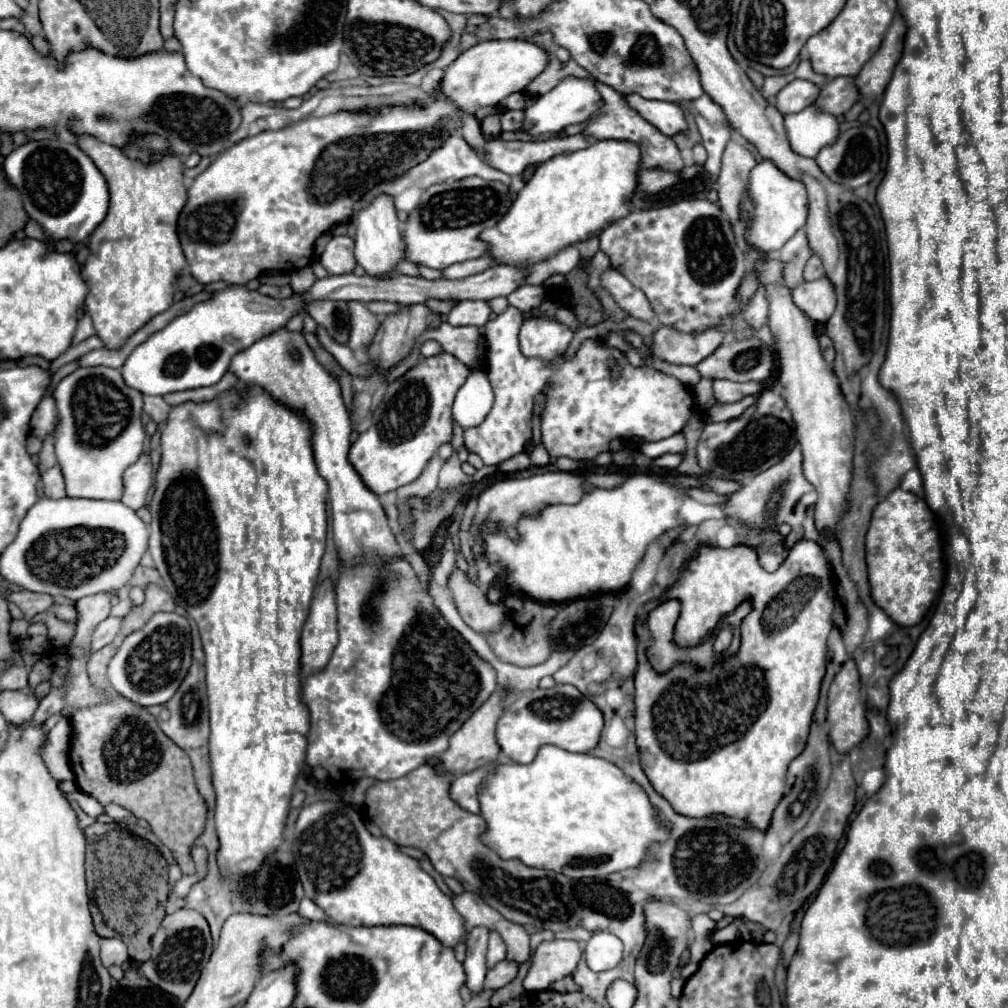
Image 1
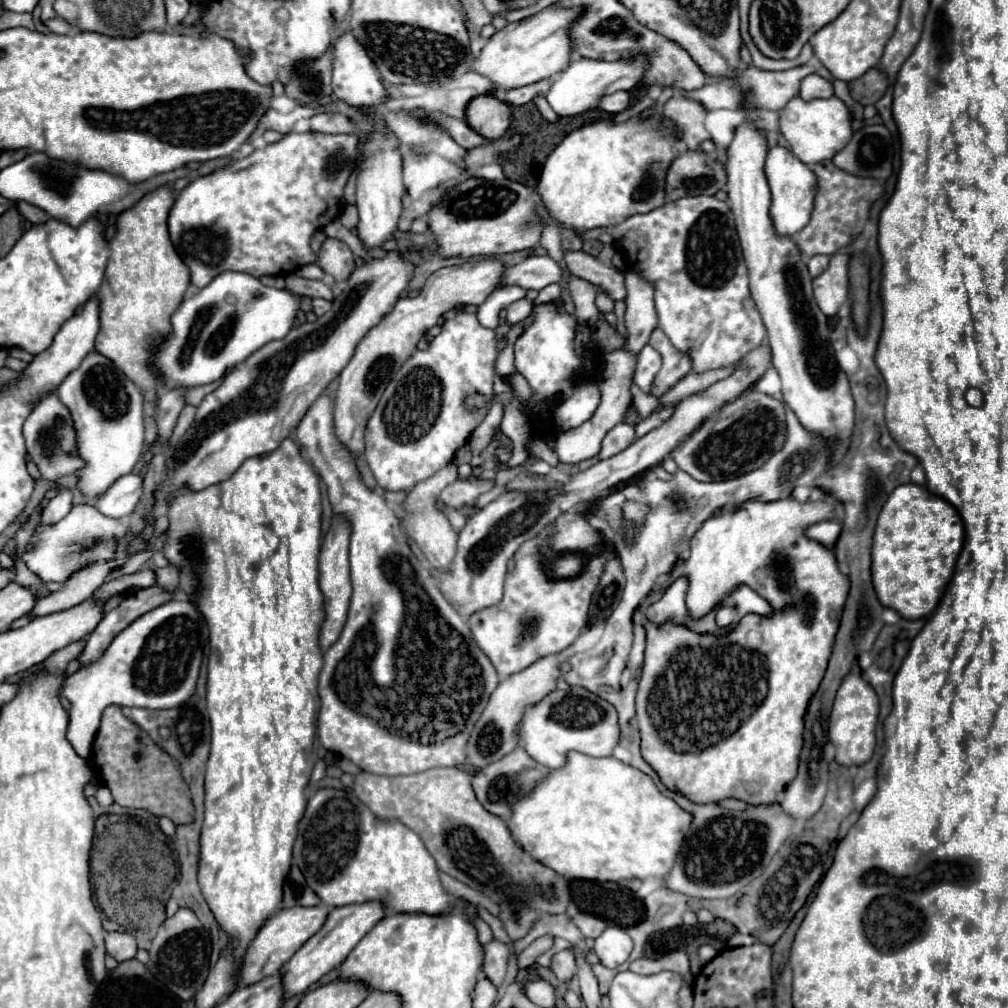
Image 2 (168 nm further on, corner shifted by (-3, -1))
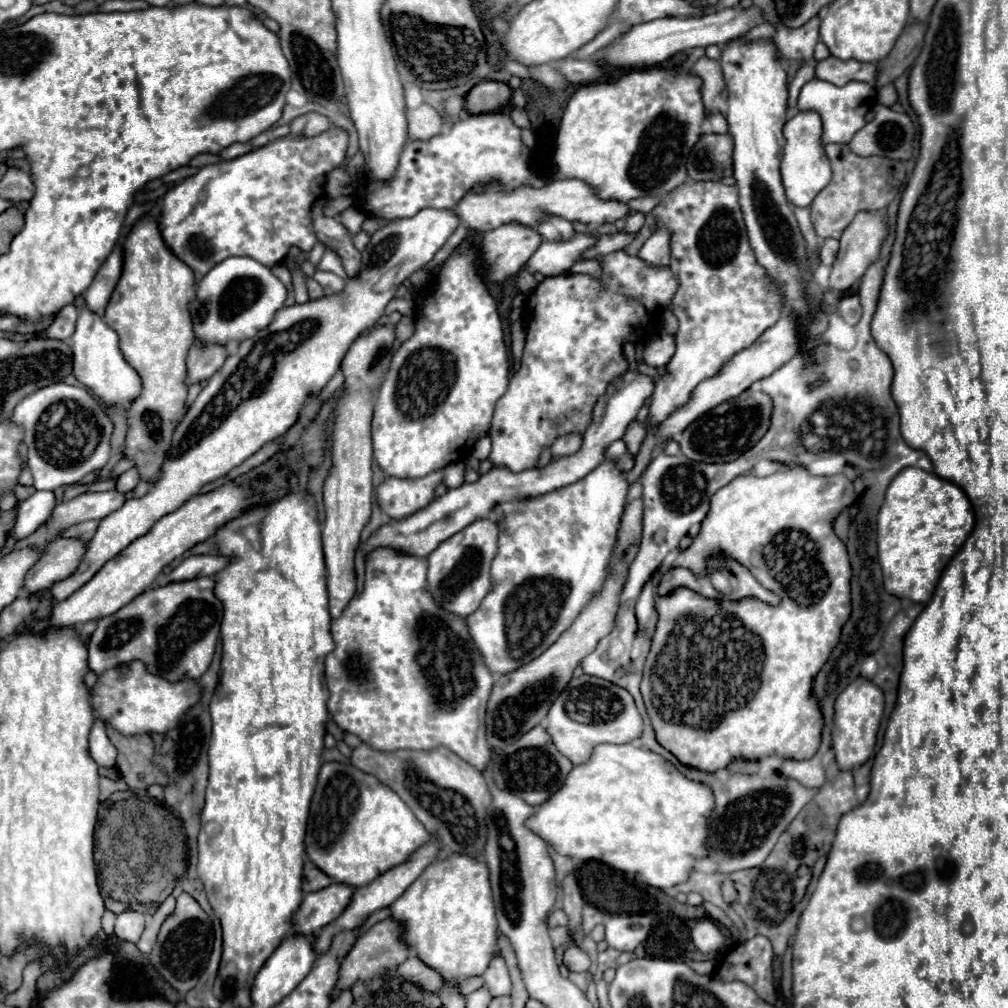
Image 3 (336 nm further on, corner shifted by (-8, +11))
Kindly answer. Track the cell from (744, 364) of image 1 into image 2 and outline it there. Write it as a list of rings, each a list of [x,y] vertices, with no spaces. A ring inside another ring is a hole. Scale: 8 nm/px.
[[[723,367],[723,369],[715,369],[715,371],[707,371],[701,375],[693,375],[689,373],[687,377],[683,377],[677,385],[673,385],[665,395],[659,397],[659,407],[667,407],[667,405],[677,405],[681,399],[699,393],[703,389],[707,389],[709,385],[713,385],[719,379],[725,379],[735,367]]]

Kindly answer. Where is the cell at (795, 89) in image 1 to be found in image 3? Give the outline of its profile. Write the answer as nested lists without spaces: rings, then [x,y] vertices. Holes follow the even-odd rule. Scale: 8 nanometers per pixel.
[[[828,57],[816,63],[816,79],[828,81],[832,85],[846,85],[848,81],[872,83],[876,79],[876,67],[874,63],[840,61],[836,57]]]

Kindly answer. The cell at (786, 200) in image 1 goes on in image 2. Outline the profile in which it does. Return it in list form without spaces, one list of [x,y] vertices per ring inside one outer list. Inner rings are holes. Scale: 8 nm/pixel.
[[[775,145],[773,149],[769,149],[765,173],[769,179],[769,187],[771,187],[771,197],[773,197],[773,201],[771,201],[773,225],[779,235],[795,235],[797,231],[801,231],[807,225],[807,221],[811,217],[815,189],[817,189],[815,173],[805,163],[801,163],[787,147],[781,147],[781,145]]]

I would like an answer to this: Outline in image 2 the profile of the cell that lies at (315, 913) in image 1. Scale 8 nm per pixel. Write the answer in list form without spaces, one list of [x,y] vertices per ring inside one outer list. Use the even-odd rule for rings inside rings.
[[[367,901],[363,905],[345,905],[339,909],[331,909],[325,925],[321,931],[317,931],[281,969],[283,973],[283,991],[285,997],[297,995],[307,991],[313,983],[317,983],[323,975],[327,975],[331,969],[335,969],[343,959],[353,951],[353,947],[385,917],[383,905],[379,901]]]

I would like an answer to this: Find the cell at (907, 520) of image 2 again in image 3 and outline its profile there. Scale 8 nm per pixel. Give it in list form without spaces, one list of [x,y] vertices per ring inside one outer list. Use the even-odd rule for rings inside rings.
[[[920,467],[902,469],[890,483],[884,505],[878,513],[878,561],[884,575],[884,589],[900,599],[906,597],[916,603],[928,603],[942,575],[942,569],[956,555],[958,545],[966,541],[972,527],[974,527],[972,505],[958,485],[938,479],[938,475],[928,473]]]

